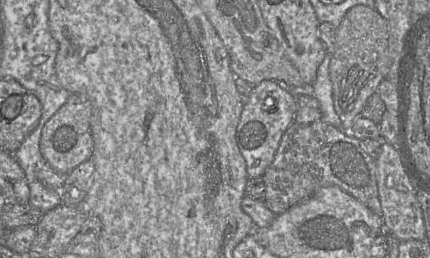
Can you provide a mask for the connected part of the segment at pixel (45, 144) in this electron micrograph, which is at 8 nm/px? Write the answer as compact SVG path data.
M73 93L68 101L46 122L40 140L44 160L57 172L69 174L90 159L94 149L91 133L91 103L84 94Z

